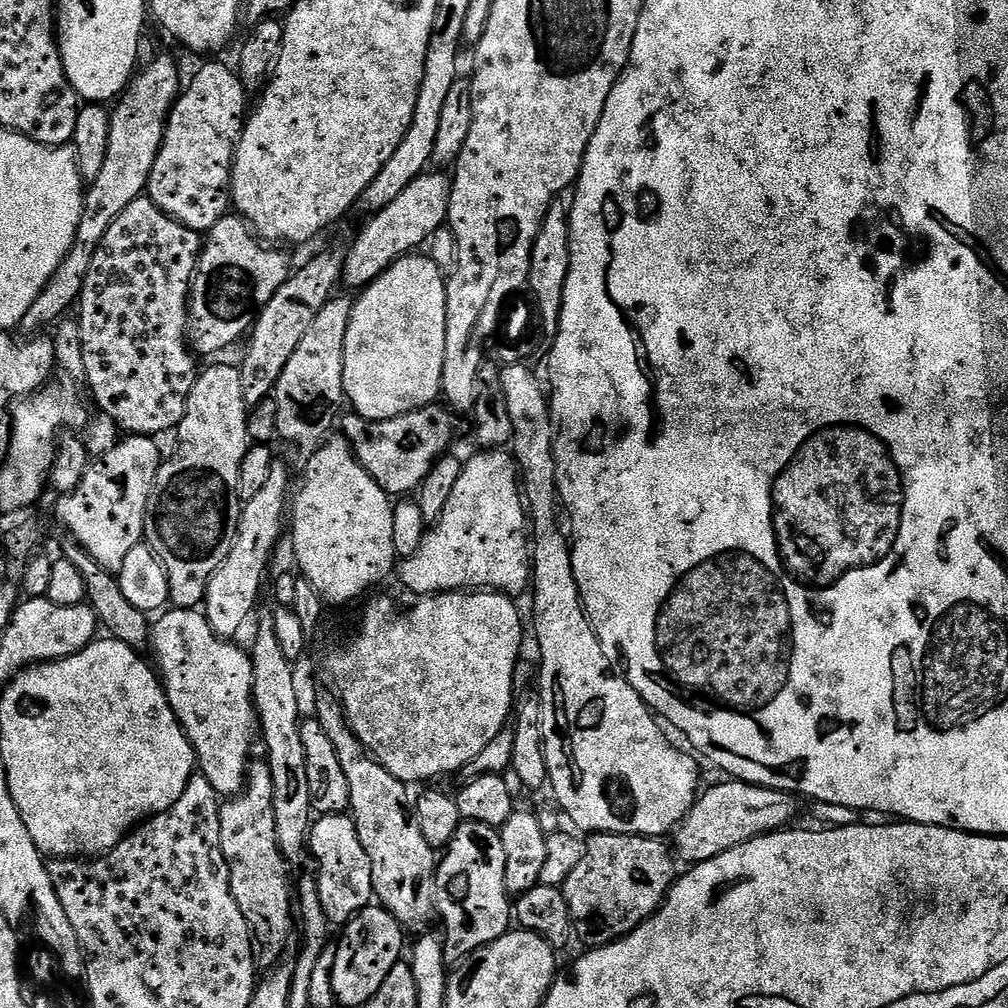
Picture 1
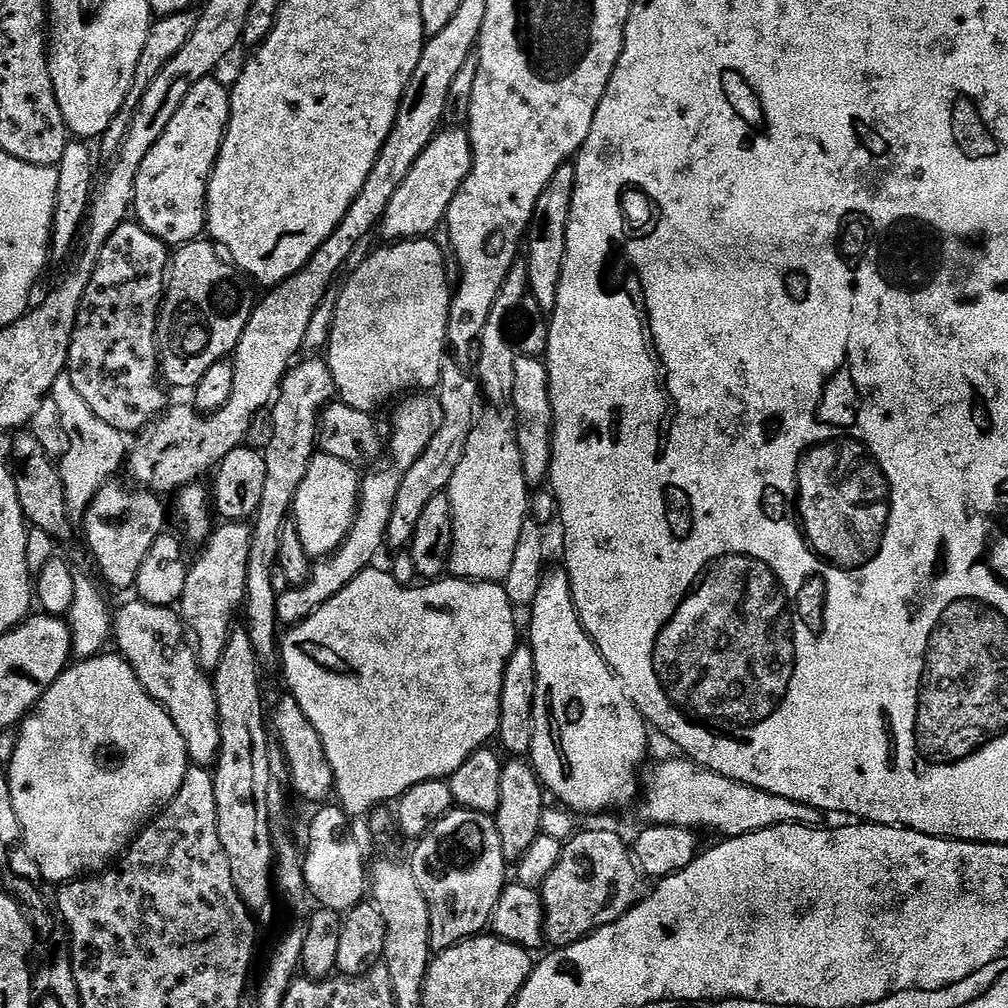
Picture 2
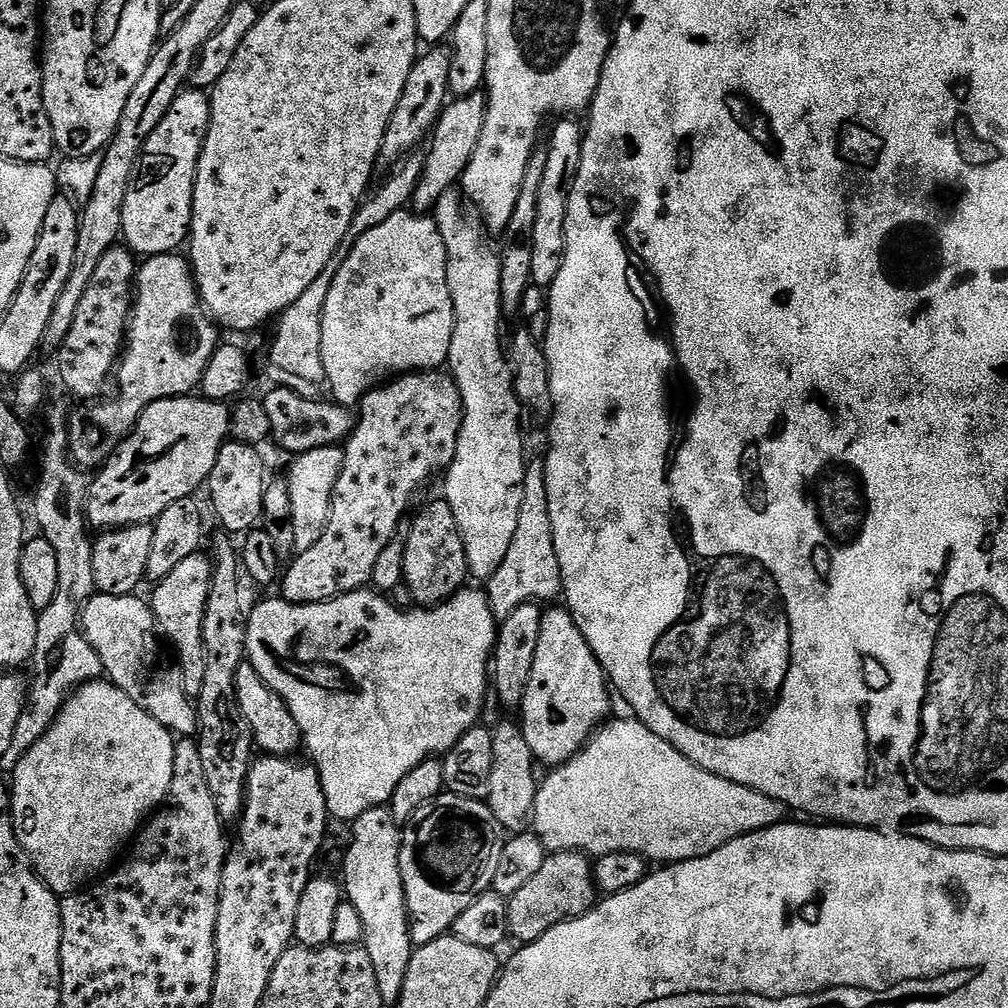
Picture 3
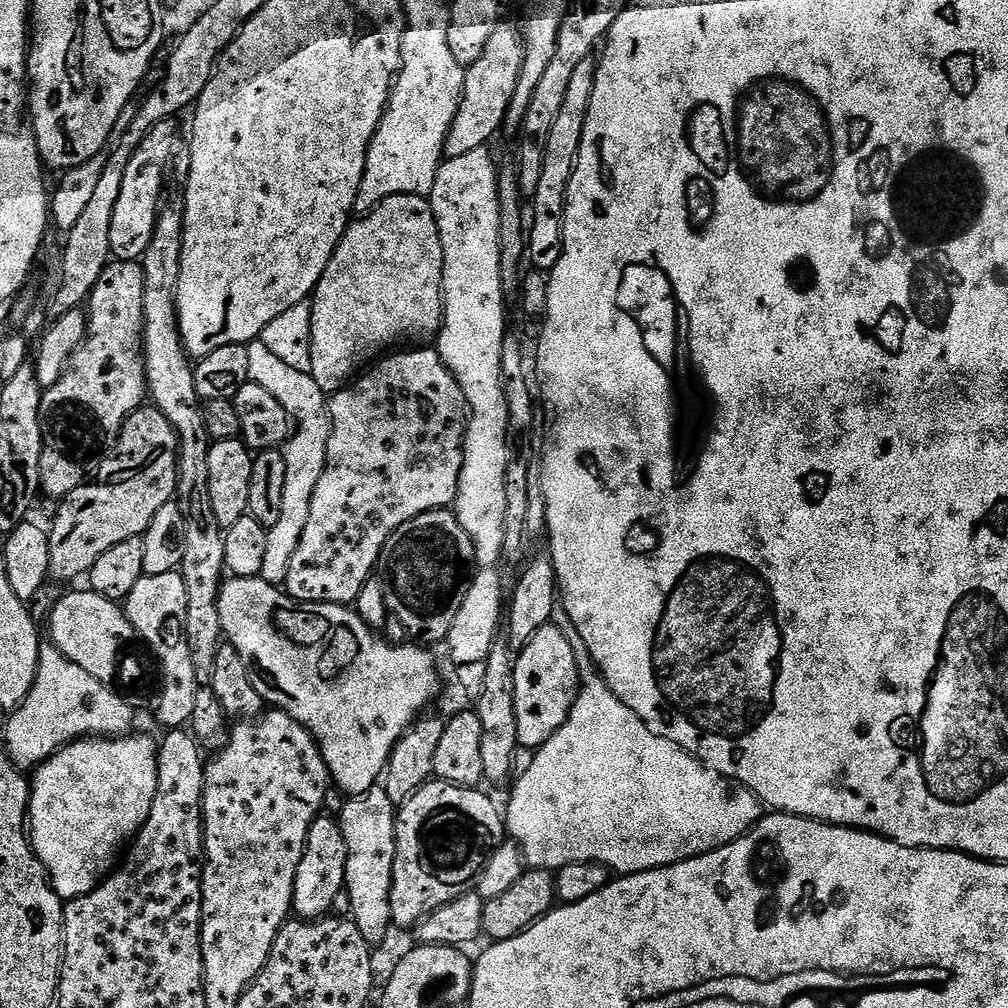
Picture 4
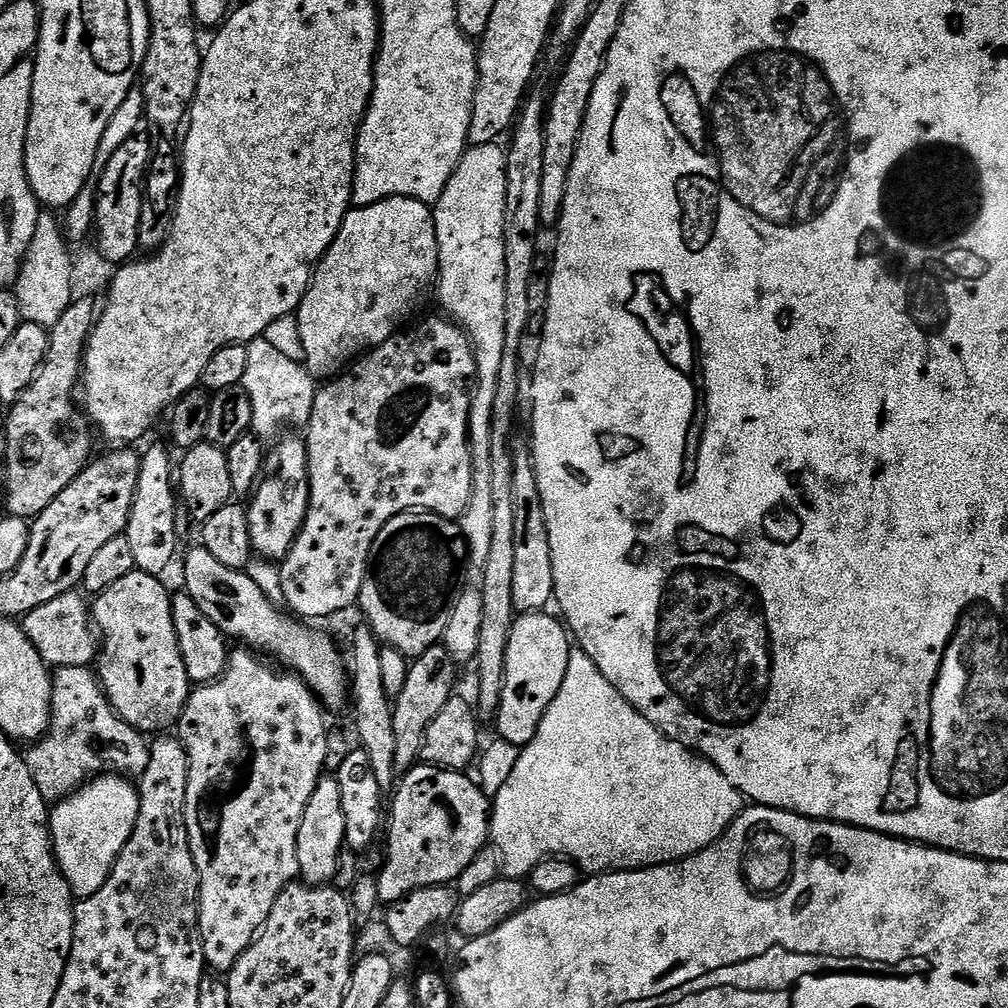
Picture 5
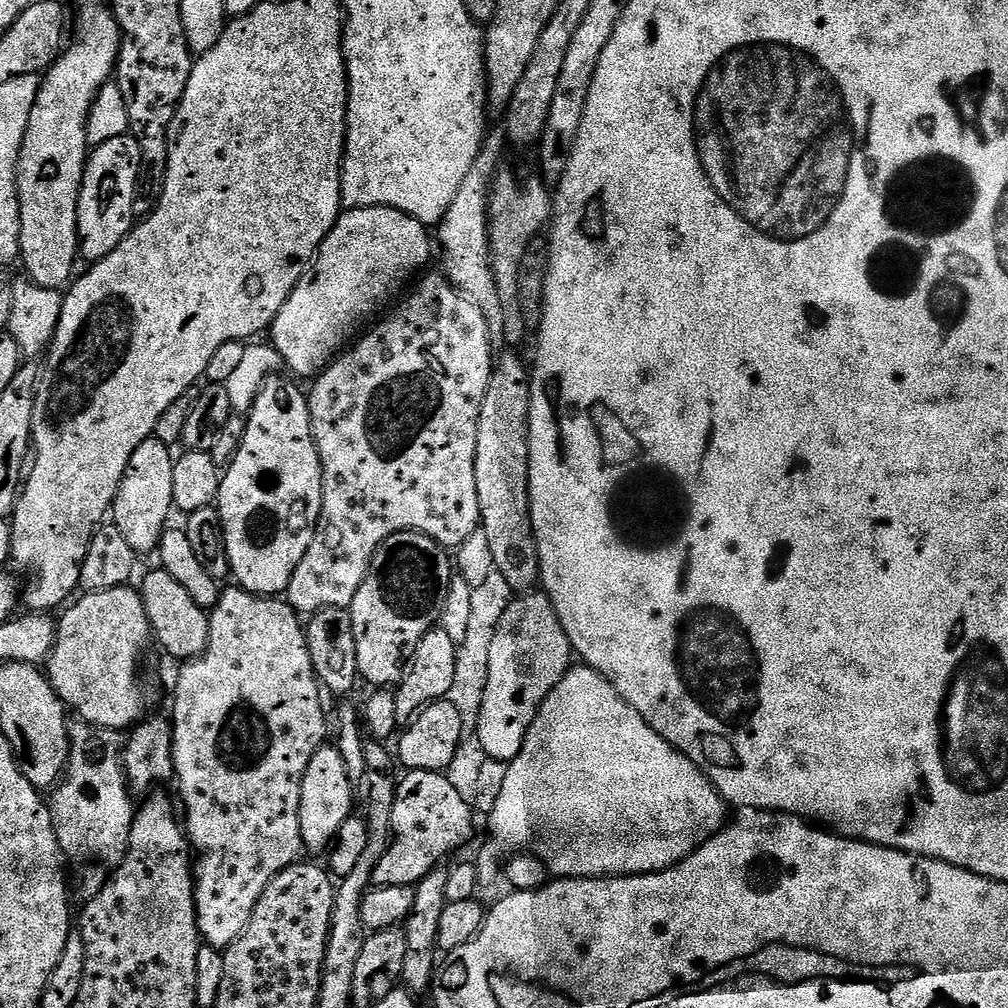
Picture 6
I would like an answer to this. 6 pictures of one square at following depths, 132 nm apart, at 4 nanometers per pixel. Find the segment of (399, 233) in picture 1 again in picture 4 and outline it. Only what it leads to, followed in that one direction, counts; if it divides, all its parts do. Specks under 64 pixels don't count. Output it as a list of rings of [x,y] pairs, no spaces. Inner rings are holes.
[[[507,22],[497,24],[494,34],[490,34],[490,42],[486,42],[486,50],[482,50],[482,58],[467,65],[462,102],[450,126],[450,134],[446,134],[445,157],[458,158],[470,150],[478,150],[493,143],[491,140],[495,138],[496,131],[504,128],[504,119],[510,110],[514,90],[518,90],[518,78],[523,65],[524,37],[521,29]]]

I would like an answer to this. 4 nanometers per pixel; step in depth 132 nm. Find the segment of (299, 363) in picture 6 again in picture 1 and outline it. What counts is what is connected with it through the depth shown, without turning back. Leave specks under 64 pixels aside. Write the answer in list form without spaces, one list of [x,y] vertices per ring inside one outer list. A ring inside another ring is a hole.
[[[409,254],[396,260],[376,281],[369,284],[357,296],[360,297],[355,297],[352,312],[348,316],[346,346],[344,347],[344,394],[347,403],[349,405],[352,403],[351,411],[367,420],[389,420],[390,418],[398,418],[407,412],[424,408],[428,404],[437,403],[438,397],[441,395],[440,383],[442,382],[442,370],[446,358],[446,298],[448,290],[445,277],[432,261],[431,256],[428,254]]]

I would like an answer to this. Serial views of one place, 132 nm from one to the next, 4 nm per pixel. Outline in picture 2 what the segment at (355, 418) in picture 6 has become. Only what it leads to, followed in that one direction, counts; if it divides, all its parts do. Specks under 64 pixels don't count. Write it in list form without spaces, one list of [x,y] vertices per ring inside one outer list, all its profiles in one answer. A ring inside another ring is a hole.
[[[421,390],[415,394],[405,395],[396,406],[396,413],[392,416],[392,441],[389,439],[386,444],[386,459],[363,473],[356,517],[346,538],[329,556],[319,557],[313,563],[312,575],[308,577],[307,582],[289,587],[284,590],[288,592],[281,591],[277,595],[276,617],[281,625],[300,624],[306,618],[310,618],[313,608],[321,608],[350,581],[358,578],[362,570],[373,567],[375,560],[372,559],[379,554],[380,547],[382,549],[385,547],[390,526],[390,510],[394,510],[394,498],[398,495],[398,486],[402,486],[406,470],[410,470],[410,466],[414,466],[414,462],[422,458],[422,450],[430,446],[430,438],[434,438],[442,422],[439,395]]]

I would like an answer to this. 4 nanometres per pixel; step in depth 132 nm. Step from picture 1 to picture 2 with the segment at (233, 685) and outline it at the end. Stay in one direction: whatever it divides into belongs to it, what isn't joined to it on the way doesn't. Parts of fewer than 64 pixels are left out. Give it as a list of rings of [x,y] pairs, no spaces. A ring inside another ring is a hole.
[[[132,598],[129,604],[124,604],[114,612],[112,621],[112,636],[118,647],[119,655],[134,670],[138,682],[155,700],[164,705],[170,714],[174,726],[178,726],[178,734],[182,734],[182,742],[186,742],[189,761],[196,766],[215,765],[216,756],[220,752],[220,724],[216,720],[218,706],[216,695],[212,689],[209,673],[200,667],[200,661],[193,649],[180,644],[186,637],[186,628],[179,615],[172,608],[150,606],[145,600]]]

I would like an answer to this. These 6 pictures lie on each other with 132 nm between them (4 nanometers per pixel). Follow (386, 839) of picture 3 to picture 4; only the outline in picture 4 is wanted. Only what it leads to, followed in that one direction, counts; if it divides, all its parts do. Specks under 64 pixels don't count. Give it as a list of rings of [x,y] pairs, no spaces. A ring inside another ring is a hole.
[[[377,786],[361,796],[348,796],[338,817],[348,851],[344,887],[350,894],[350,919],[370,942],[382,939],[393,927],[390,890],[396,857],[397,811],[397,805],[390,802],[390,794],[383,786]]]

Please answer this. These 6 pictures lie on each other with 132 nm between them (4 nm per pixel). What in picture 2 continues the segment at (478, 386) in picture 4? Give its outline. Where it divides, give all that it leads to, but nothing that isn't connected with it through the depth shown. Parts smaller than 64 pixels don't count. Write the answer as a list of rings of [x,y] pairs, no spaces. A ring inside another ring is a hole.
[[[473,428],[466,442],[466,454],[462,454],[446,493],[452,507],[450,572],[462,580],[504,582],[513,565],[515,543],[530,516],[530,485],[522,470],[515,435],[495,436],[482,428]]]

